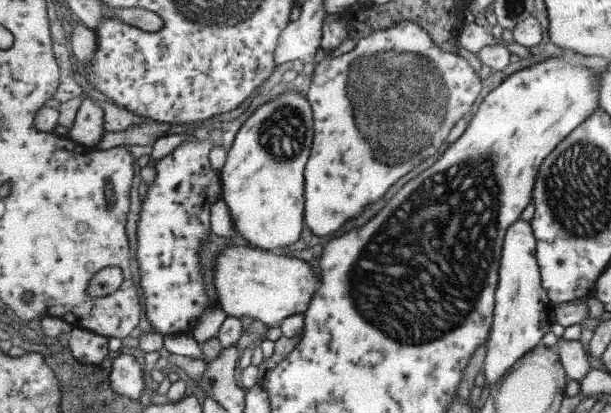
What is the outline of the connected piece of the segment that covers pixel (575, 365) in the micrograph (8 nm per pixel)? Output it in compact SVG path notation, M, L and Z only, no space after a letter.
M558 339L555 346L568 380L580 381L592 369L587 361L588 354L579 340Z

